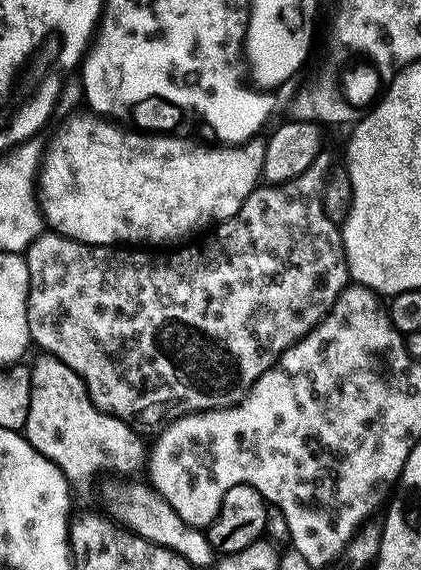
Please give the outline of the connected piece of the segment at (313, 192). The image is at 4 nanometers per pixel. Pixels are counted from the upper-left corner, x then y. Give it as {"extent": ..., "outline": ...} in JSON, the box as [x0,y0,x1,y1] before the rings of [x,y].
{"extent":[23,164,350,420],"outline":[[[315,164],[290,182],[258,185],[256,190],[249,193],[239,212],[220,223],[206,242],[190,241],[176,248],[130,248],[125,244],[92,246],[56,232],[42,232],[23,254],[29,269],[30,339],[36,345],[38,342],[42,351],[63,360],[63,364],[67,364],[71,372],[75,372],[85,381],[93,403],[104,414],[111,414],[114,418],[133,420],[136,414],[141,414],[152,406],[161,406],[164,402],[185,402],[184,409],[189,412],[222,410],[242,402],[255,380],[259,380],[263,372],[270,370],[280,360],[281,353],[294,346],[303,335],[310,334],[320,324],[350,281],[345,245],[338,223],[331,221],[325,211],[323,191],[326,181],[327,170],[321,164]]]}

